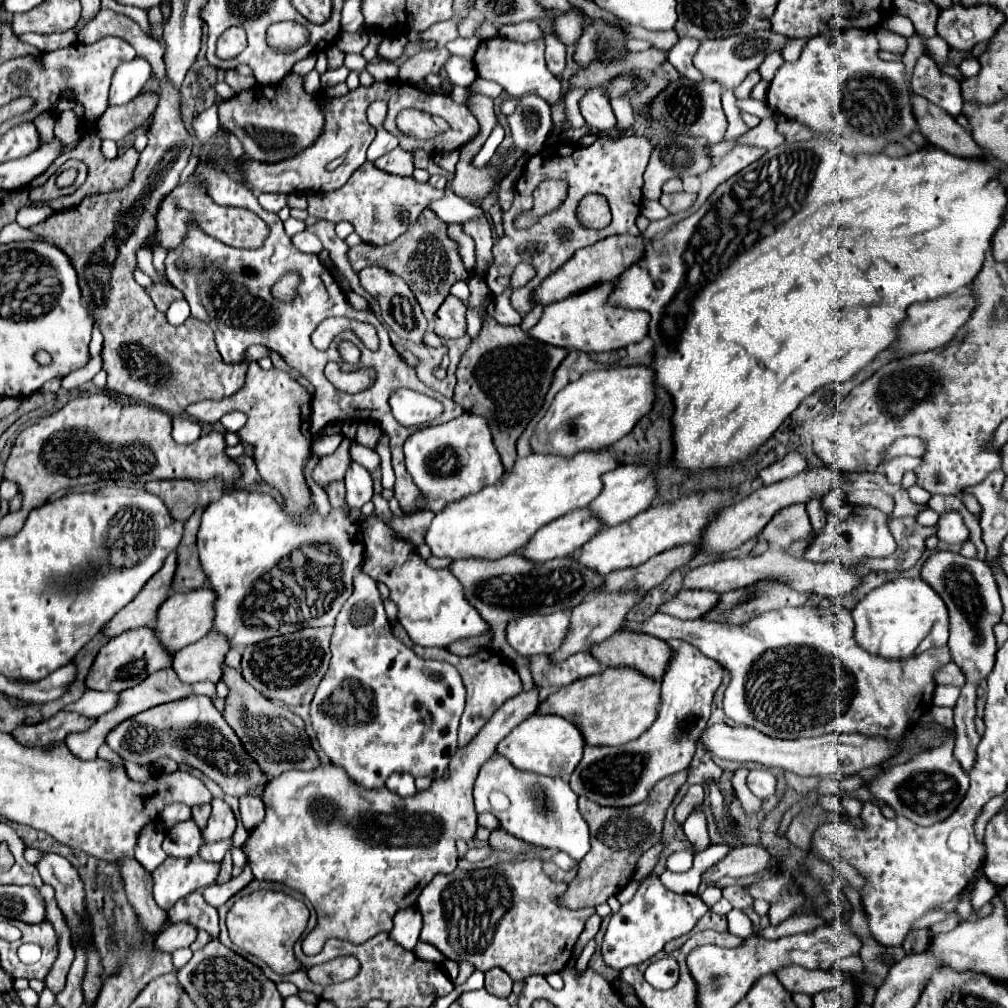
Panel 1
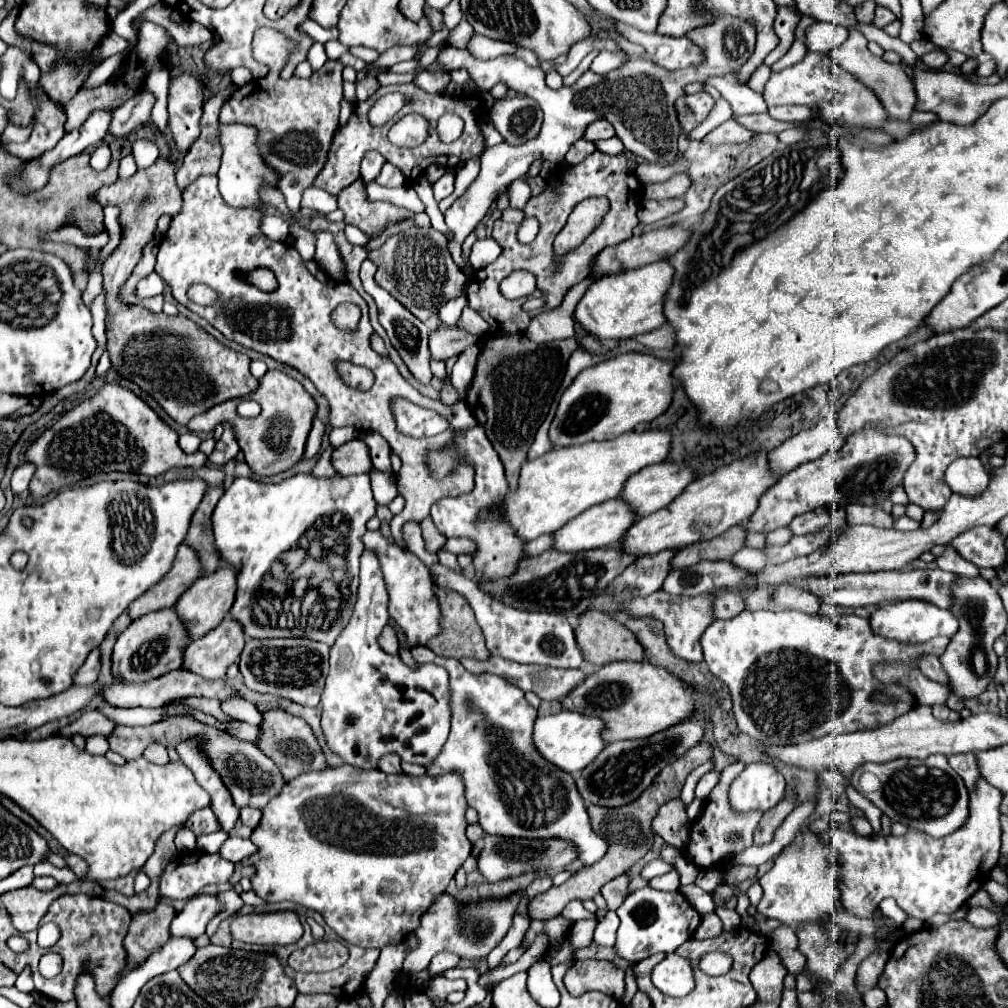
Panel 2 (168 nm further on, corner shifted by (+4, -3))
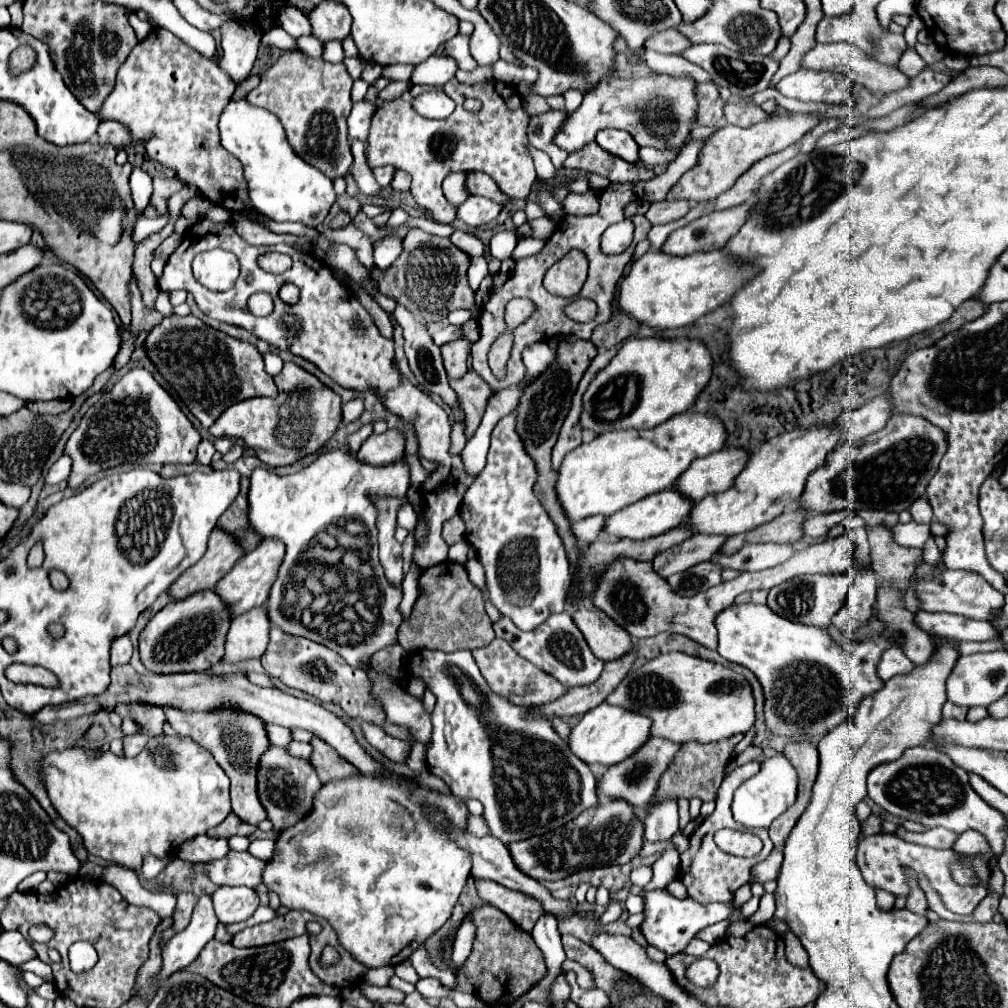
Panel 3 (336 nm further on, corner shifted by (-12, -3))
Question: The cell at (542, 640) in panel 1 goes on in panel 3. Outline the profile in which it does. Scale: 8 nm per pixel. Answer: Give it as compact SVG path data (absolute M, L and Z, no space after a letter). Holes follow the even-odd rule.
M568 613L550 615L540 627L536 627L532 631L520 631L508 617L502 617L494 625L494 633L496 633L496 637L508 641L510 647L514 647L520 653L520 657L528 659L538 669L542 669L544 673L558 679L568 689L594 683L604 669L604 661L600 661L592 655L586 639L582 637L580 629L574 625L574 621Z

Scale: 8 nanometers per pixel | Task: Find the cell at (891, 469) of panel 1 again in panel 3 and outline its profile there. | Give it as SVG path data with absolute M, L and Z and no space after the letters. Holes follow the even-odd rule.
M918 497L912 507L910 507L910 513L912 513L912 519L916 523L930 523L932 521L932 507L928 503L926 497Z

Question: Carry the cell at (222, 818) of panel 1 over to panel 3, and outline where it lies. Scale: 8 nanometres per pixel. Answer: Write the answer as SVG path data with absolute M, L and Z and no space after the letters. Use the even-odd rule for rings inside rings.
M164 707L164 713L166 713L166 721L172 725L172 729L178 735L188 735L206 751L210 751L216 763L230 777L232 813L250 825L258 825L262 819L266 819L266 811L256 791L256 771L258 771L260 755L264 755L264 751L268 751L270 747L266 723L252 713L242 713L236 709L190 713L190 711L182 711L180 707Z

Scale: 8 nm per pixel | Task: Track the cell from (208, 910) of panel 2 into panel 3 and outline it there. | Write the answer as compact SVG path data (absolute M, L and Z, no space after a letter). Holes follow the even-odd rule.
M218 887L212 899L220 923L244 921L260 905L256 891L248 887Z

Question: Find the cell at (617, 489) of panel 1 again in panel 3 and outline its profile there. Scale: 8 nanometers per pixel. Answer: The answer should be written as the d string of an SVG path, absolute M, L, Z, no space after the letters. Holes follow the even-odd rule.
M726 447L708 457L696 459L686 473L676 481L674 489L688 495L692 501L700 501L706 495L728 491L736 481L736 475L748 463L748 451L740 451L740 447Z

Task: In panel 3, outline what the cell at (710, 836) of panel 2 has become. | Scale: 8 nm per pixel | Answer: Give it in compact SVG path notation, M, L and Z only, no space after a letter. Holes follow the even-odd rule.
M752 761L752 763L746 763L746 765L740 765L736 767L720 785L718 789L718 797L715 800L715 809L710 817L706 817L700 827L690 835L688 839L688 849L684 853L680 853L680 873L678 873L678 879L684 883L684 887L688 889L688 897L690 899L696 899L696 903L728 903L732 901L734 897L734 891L740 889L742 885L748 885L748 883L754 883L754 877L752 877L752 867L760 861L764 861L770 851L772 851L772 841L768 837L768 831L758 831L758 837L762 839L764 847L758 855L750 857L750 859L742 859L742 857L734 857L734 855L728 855L724 851L718 849L718 845L714 843L714 833L724 827L728 829L736 829L736 831L744 831L744 827L740 827L740 823L734 821L732 811L730 811L730 805L732 805L734 791L746 781L750 779L752 775L756 775L760 769L760 763L758 761Z

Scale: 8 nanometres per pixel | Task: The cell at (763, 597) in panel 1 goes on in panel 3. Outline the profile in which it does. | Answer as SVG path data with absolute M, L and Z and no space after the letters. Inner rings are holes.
M852 571L844 575L800 575L796 579L790 579L788 583L776 585L768 593L768 607L780 617L790 619L794 623L826 629L830 625L832 615L836 615L844 605L850 583L852 583Z

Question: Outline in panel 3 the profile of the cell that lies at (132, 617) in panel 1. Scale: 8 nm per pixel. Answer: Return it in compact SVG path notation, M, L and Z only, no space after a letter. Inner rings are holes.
M216 527L208 541L208 551L204 557L188 567L168 589L168 593L174 599L184 599L186 595L192 595L196 591L212 589L234 565L240 557L244 557L246 551L240 551L240 543L232 539L232 535L224 533L220 527Z

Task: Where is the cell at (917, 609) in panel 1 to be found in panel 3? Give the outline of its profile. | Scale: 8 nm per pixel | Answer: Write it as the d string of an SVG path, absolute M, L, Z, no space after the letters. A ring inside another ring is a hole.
M916 613L916 623L928 635L944 635L956 641L992 641L998 639L1000 633L992 623L964 619L960 615L948 613Z

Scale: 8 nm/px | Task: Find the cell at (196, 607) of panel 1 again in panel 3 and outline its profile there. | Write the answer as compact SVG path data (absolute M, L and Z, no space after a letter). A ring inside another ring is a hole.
M264 539L254 551L246 553L230 573L226 573L214 587L214 591L230 605L232 617L238 617L252 607L260 607L268 599L268 591L276 581L276 571L280 569L280 559L284 559L284 543L280 539Z

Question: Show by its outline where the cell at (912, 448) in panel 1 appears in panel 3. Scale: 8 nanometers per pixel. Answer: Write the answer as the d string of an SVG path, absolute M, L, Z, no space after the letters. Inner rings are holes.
M896 413L884 429L872 433L860 443L846 443L832 451L826 465L808 477L806 489L800 497L800 507L810 513L842 509L882 509L900 513L924 495L946 449L948 443L944 439L944 431L936 425L920 419L918 415Z

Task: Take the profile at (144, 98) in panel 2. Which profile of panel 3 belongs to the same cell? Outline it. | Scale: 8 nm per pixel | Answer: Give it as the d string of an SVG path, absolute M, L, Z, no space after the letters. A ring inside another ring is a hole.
M100 121L96 135L98 135L98 139L96 139L98 143L108 143L116 149L122 149L122 147L132 143L128 129L120 127L120 123L116 123L116 121Z

